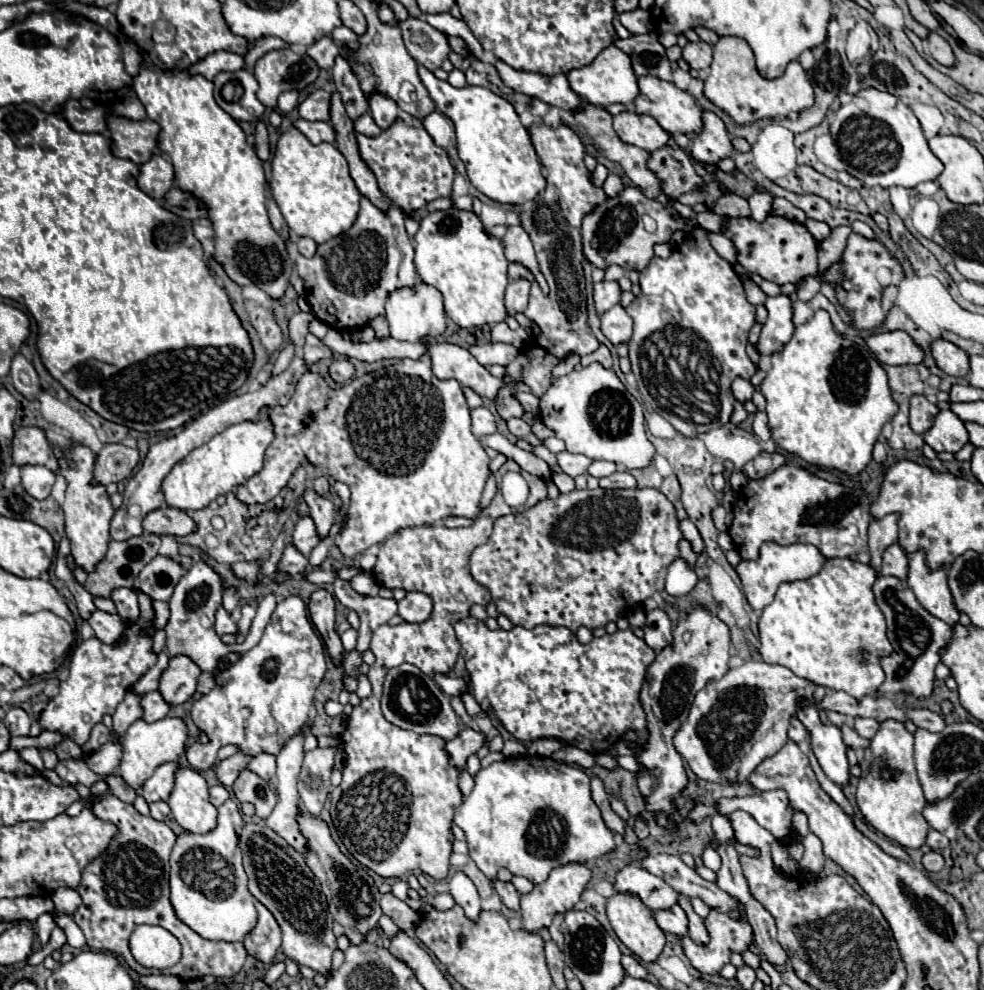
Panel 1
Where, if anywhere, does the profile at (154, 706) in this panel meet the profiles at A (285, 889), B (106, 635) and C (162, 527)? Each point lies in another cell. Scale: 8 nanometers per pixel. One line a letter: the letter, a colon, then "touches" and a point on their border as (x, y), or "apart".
A: apart
B: apart
C: apart

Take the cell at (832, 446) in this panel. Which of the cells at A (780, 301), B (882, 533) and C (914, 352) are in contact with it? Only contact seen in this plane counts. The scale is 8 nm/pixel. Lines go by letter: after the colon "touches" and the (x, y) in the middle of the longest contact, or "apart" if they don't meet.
A: touches (785, 343)
B: apart
C: touches (874, 355)

